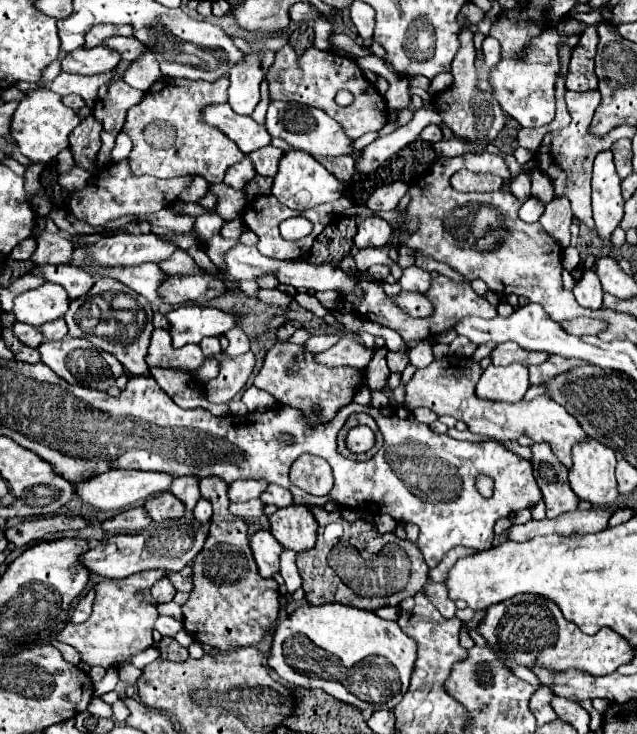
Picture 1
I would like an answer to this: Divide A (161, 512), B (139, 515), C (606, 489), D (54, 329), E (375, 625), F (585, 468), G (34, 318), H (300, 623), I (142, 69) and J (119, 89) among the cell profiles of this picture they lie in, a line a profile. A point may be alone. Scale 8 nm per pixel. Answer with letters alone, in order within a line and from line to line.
A
B
C F
D
E H
G
I
J

